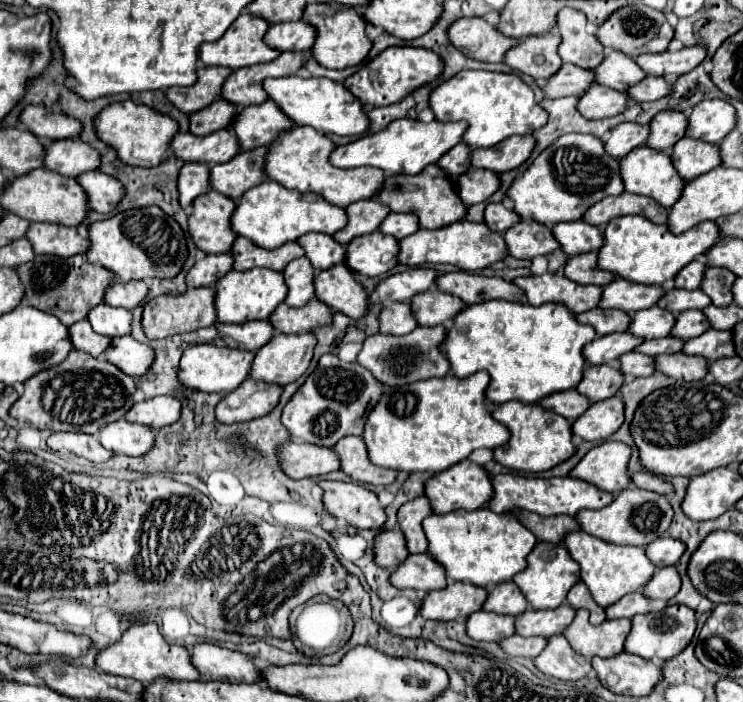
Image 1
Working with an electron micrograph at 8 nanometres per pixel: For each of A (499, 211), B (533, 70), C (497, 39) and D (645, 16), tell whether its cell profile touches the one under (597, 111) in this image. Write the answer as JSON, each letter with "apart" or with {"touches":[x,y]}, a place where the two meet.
{"A":"apart","B":"apart","C":"apart","D":"apart"}

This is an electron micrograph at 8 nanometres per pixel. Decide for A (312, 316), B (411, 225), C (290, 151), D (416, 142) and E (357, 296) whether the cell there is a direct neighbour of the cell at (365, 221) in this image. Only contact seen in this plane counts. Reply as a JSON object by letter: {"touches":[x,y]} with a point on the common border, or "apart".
{"A":"apart","B":{"touches":[383,219]},"C":{"touches":[358,199]},"D":"apart","E":"apart"}

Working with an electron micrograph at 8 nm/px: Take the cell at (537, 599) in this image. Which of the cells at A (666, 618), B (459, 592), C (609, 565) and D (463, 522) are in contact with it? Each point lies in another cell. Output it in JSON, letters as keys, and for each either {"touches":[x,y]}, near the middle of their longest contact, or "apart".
{"A":"apart","B":"apart","C":{"touches":[573,559]},"D":{"touches":[526,560]}}

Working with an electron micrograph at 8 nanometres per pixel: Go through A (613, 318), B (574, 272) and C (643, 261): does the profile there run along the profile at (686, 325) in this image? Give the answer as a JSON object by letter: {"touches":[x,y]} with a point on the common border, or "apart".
{"A":"apart","B":"apart","C":"apart"}

